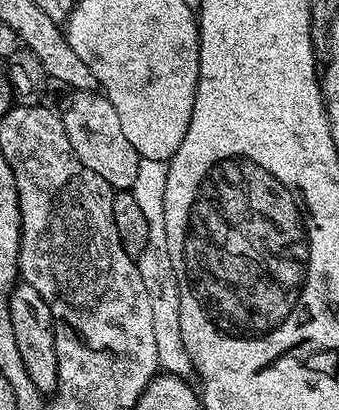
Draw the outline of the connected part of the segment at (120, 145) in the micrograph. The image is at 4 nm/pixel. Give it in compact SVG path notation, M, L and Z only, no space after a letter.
M78 92L73 95L74 99L66 106L66 111L61 111L60 117L64 124L64 132L68 132L68 144L72 144L72 152L84 164L84 168L92 168L96 176L104 176L108 184L115 192L119 190L133 191L136 180L136 168L138 167L138 153L128 139L124 137L124 131L120 125L120 119L116 117L116 108L112 108L110 101L101 92Z

